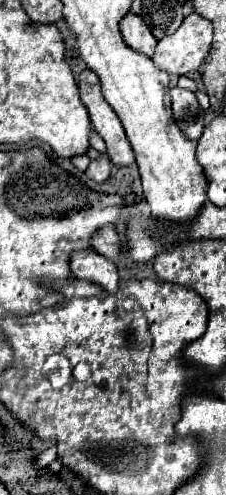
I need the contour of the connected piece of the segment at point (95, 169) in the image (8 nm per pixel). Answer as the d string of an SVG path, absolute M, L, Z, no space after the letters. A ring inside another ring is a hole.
M101 153L97 159L93 159L87 167L87 175L93 179L93 181L105 181L111 173L111 161L105 153Z

